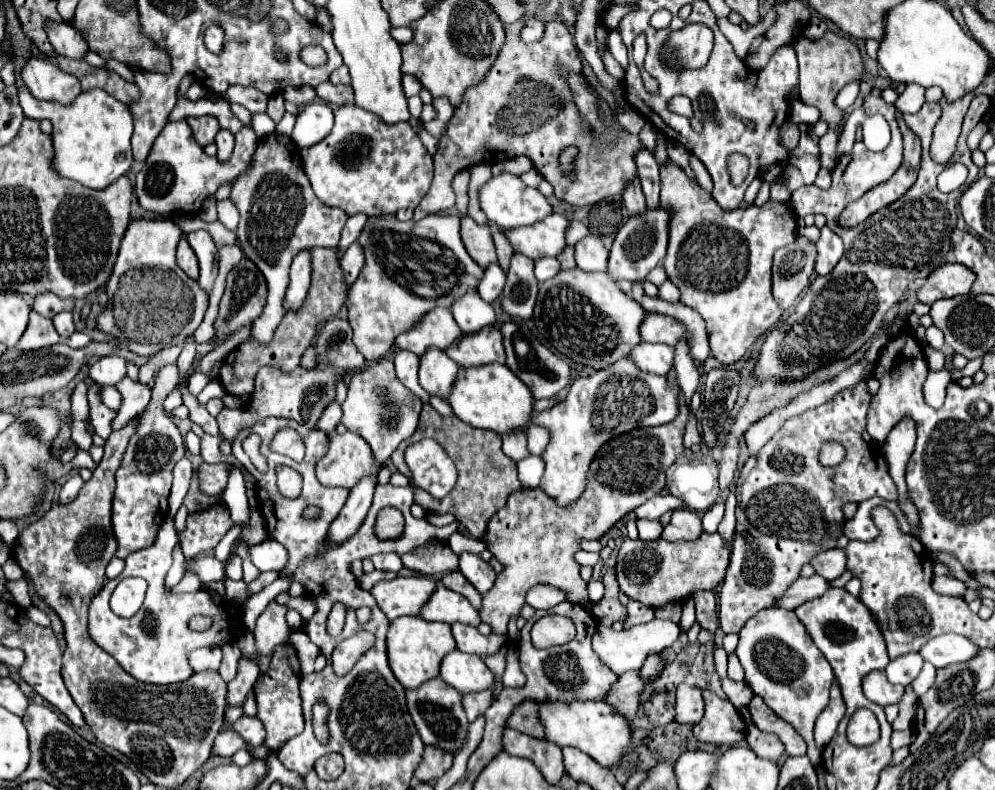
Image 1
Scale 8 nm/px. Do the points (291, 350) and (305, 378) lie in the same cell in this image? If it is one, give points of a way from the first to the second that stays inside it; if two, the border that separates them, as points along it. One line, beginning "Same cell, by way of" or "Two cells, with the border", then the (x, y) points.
Two cells, with the border (251, 394), (255, 389), (255, 378), (259, 368), (273, 365), (290, 372), (299, 366)

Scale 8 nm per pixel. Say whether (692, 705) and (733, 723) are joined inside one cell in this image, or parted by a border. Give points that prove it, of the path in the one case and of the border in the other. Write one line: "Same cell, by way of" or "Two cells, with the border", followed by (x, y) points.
Two cells, with the border (693, 726), (703, 719), (705, 713), (705, 703), (702, 697), (702, 690)

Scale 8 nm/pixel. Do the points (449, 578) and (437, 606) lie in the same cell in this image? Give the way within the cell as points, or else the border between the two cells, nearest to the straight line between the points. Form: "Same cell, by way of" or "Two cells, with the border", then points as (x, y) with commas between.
Two cells, with the border (442, 585), (456, 593), (460, 593), (460, 595), (464, 595), (472, 604), (472, 607), (479, 610)

